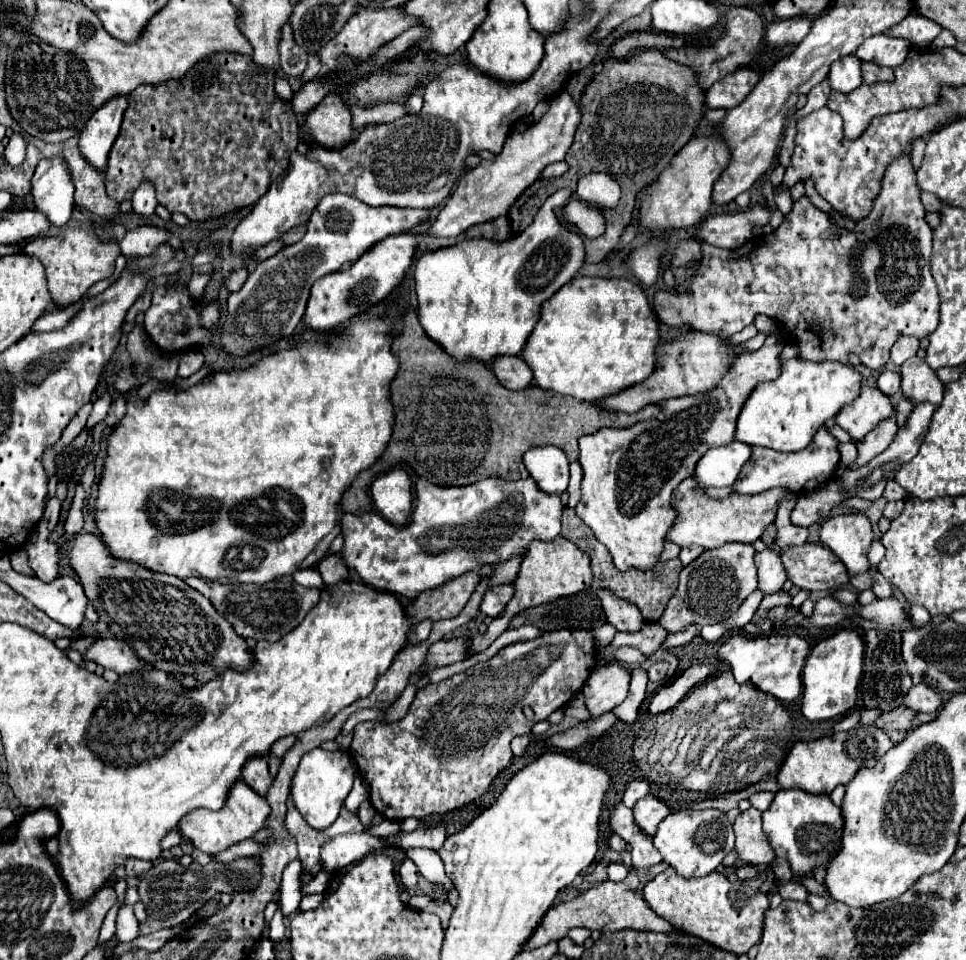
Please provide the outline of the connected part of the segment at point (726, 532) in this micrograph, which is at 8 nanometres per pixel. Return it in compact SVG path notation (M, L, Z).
M685 479L677 491L675 491L675 501L673 509L677 513L673 521L673 529L665 535L667 543L675 543L679 547L689 547L689 545L701 545L703 549L715 549L725 543L755 543L763 529L775 519L777 503L791 491L787 489L771 489L759 495L729 495L727 499L707 499L705 495L695 491L697 483L691 479Z

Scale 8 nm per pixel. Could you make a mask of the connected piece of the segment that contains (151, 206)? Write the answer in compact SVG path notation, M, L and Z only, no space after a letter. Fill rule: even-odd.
M143 181L137 191L133 193L133 211L139 215L153 215L157 207L157 197L155 197L155 185L153 181Z

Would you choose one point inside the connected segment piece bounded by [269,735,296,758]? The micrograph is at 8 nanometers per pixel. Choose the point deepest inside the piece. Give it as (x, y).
(280, 747)

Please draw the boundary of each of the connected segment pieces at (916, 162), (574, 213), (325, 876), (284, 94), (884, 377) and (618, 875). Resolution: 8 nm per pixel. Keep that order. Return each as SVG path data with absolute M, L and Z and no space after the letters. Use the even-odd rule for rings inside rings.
M918 139L914 141L911 149L911 160L912 160L913 166L915 167L915 171L917 171L921 166L923 156L924 156L924 151L925 151L925 140Z
M569 201L565 207L565 219L581 229L585 237L599 237L605 231L603 215L597 207L585 205L583 201Z
M319 871L307 885L303 885L303 895L307 895L307 893L323 893L327 889L327 885L329 885L329 877L331 877L331 873Z
M276 77L274 85L275 92L277 95L279 95L279 97L281 97L281 99L285 99L285 101L292 100L292 89L289 82L287 81L287 78Z
M883 371L877 379L877 389L881 389L881 393L885 393L887 397L893 397L899 393L899 381L901 381L899 373Z
M609 863L605 867L605 873L607 873L609 881L623 881L627 877L627 871L629 869L625 865L621 865L621 863Z

